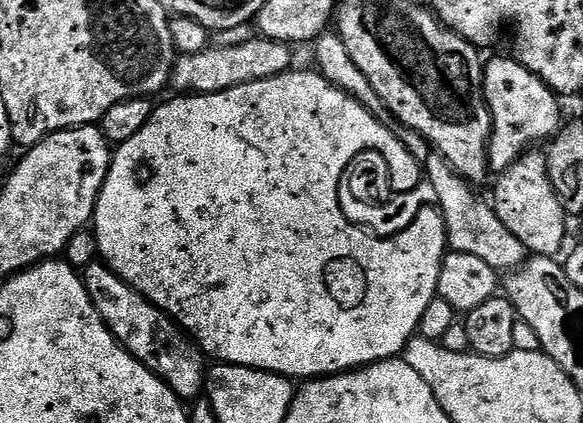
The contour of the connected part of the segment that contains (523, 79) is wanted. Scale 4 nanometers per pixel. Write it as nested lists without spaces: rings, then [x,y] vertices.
[[[497,56],[490,64],[488,61],[484,65],[485,101],[493,115],[493,137],[489,140],[489,166],[493,170],[510,168],[520,156],[525,155],[530,146],[537,146],[540,140],[544,142],[553,140],[563,127],[562,101],[557,93],[552,92],[534,72],[527,70],[527,66],[523,66],[520,60],[509,56]]]

